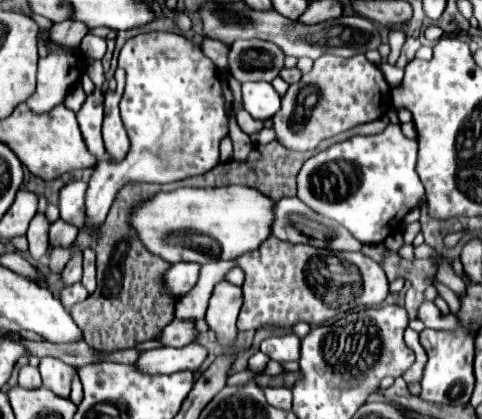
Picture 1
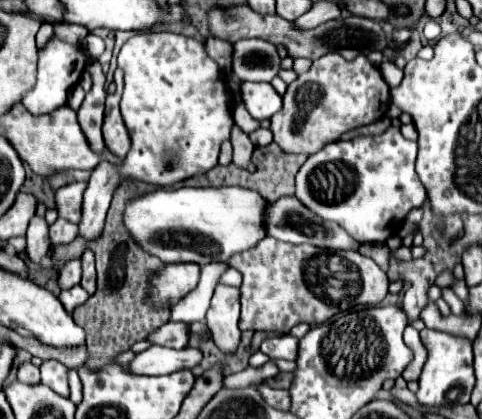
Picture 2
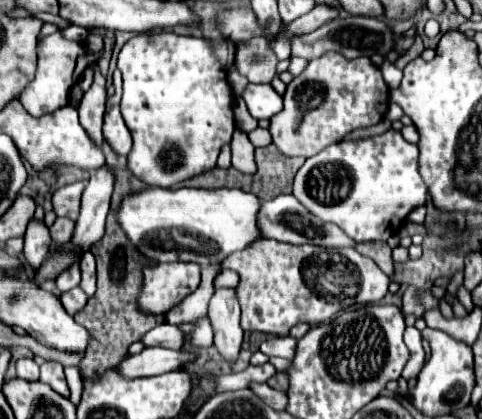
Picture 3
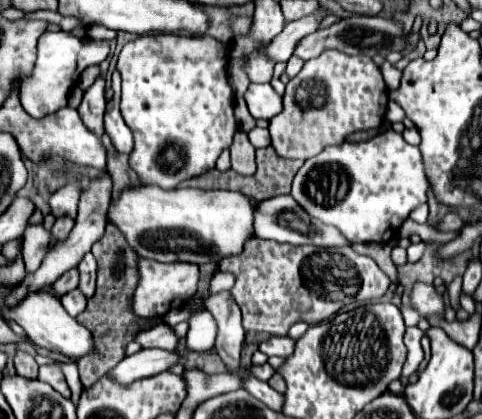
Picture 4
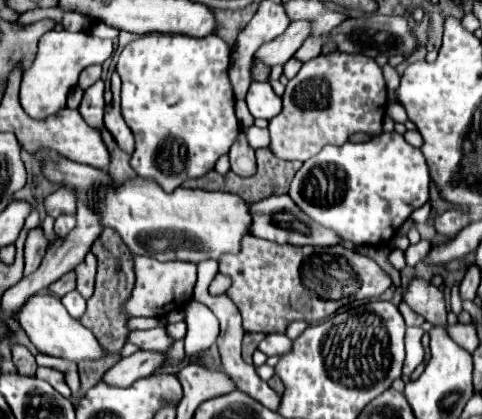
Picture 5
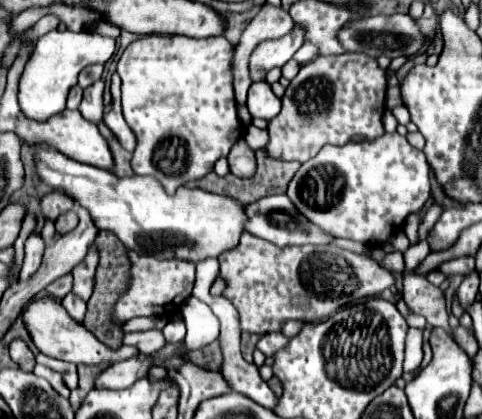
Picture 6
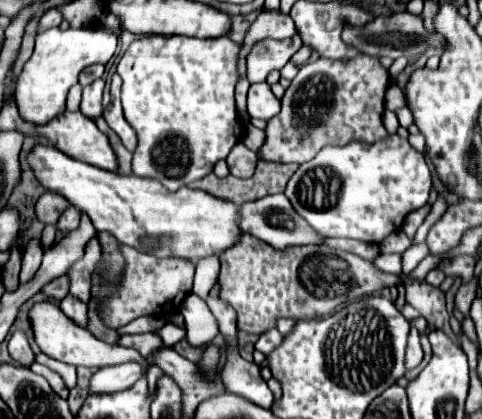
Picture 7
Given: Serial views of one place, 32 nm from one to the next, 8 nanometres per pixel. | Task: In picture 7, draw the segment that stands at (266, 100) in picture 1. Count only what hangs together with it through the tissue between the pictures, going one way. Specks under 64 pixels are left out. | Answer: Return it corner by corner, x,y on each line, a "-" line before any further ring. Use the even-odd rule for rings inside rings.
266,82
252,84
248,90
248,114
250,118
270,120
280,112
280,100
272,94

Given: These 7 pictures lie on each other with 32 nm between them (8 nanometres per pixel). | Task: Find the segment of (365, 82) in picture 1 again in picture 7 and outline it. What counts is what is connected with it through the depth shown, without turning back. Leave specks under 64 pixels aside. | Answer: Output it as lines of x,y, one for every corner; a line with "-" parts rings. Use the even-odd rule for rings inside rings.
360,54
356,60
324,60
318,58
300,68
282,98
282,110
266,126
266,142
260,148
264,160
304,164
312,160
324,146
344,146
352,140
376,142
388,136
382,124
384,92
390,74
378,58

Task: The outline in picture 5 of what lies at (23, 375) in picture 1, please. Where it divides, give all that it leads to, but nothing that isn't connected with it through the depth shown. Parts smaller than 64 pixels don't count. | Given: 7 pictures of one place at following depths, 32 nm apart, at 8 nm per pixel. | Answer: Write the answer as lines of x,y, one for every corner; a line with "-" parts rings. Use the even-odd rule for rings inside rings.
14,344
14,348
12,348
12,360
14,360
16,370
18,370
20,374
24,374
24,376
34,376
34,374
36,374
38,364
36,364
34,356
32,356
24,346

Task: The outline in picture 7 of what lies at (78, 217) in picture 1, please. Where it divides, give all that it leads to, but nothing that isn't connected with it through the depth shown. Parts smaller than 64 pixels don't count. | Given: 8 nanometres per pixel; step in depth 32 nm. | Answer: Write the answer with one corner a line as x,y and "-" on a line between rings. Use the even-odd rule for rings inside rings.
46,192
36,204
36,218
44,224
56,224
60,216
60,206
64,212
64,208
70,208
72,204
68,204
68,200
64,200
62,196
56,196
56,192

